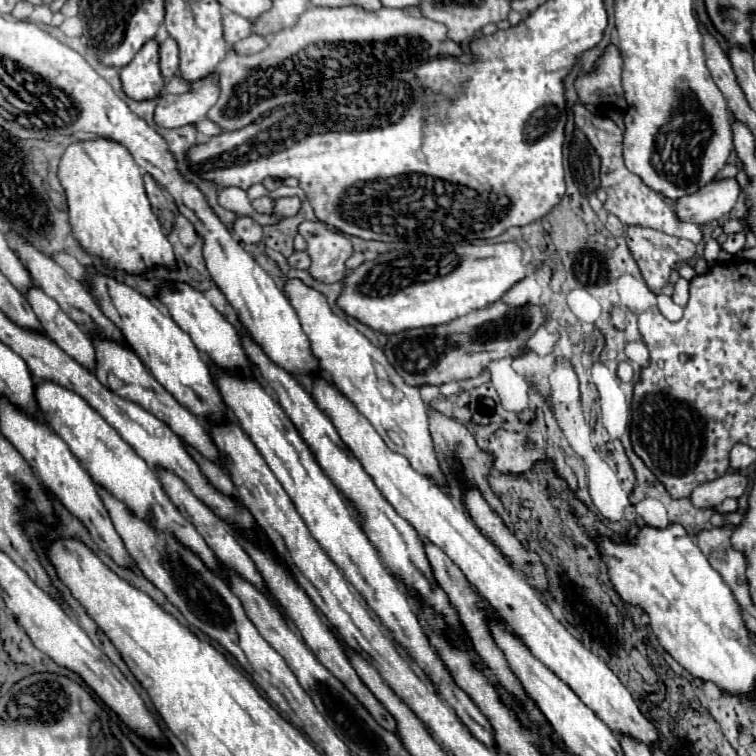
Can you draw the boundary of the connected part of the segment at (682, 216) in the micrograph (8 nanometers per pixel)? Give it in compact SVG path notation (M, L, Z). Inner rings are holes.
M735 180L711 182L699 188L699 192L679 198L675 202L675 214L679 216L679 220L687 220L701 226L727 216L735 206L737 196L739 184Z

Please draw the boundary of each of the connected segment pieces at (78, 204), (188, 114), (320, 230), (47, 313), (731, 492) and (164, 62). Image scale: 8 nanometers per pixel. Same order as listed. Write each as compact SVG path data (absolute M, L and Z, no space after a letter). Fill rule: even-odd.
M103 138L71 144L61 158L59 180L67 192L69 224L73 228L73 236L77 238L79 246L87 254L99 256L111 270L125 270L127 274L133 274L133 276L141 276L157 266L165 266L169 270L177 268L173 246L167 240L167 236L147 200L139 166L135 164L133 156L129 154L129 150L125 146L121 146L113 140L103 140Z
M175 76L159 96L155 108L155 124L163 128L179 128L197 124L217 102L219 88L215 76L201 78L197 82L185 82Z
M303 222L299 234L307 242L307 254L311 258L309 274L325 284L341 282L345 260L353 254L351 240L323 222Z
M31 288L27 300L47 336L51 336L51 340L55 340L55 344L59 344L59 348L63 348L63 352L67 352L73 360L83 364L83 368L93 372L95 348L89 334L83 332L83 328L79 328L41 288Z
M727 472L717 480L711 480L707 484L699 484L699 488L693 490L691 504L695 508L719 508L725 498L739 498L747 488L747 478L737 472Z
M167 38L159 44L159 66L165 80L173 78L179 68L179 48L173 38Z

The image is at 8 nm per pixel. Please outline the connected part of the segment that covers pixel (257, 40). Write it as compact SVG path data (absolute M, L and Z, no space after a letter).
M253 34L253 36L245 38L245 40L239 40L239 42L235 42L231 46L231 50L239 52L241 56L245 56L245 54L257 54L263 48L267 48L267 40L263 36L257 36L257 34Z

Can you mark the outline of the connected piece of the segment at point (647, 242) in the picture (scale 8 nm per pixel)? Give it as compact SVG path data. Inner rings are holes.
M631 226L629 228L629 236L627 236L627 246L631 250L631 256L635 258L643 280L647 282L649 290L659 294L661 288L669 282L669 274L675 266L679 266L681 262L687 262L693 254L695 254L695 244L691 244L689 240L683 238L675 238L669 234L663 234L659 230L653 228L641 228L641 226Z

